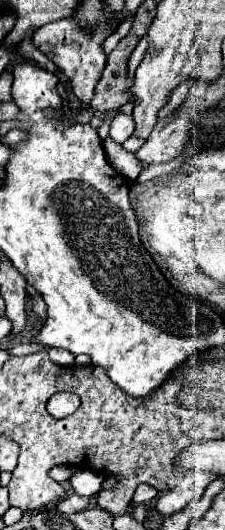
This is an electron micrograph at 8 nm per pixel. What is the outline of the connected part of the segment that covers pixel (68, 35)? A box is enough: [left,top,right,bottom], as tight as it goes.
[33,18,115,104]

